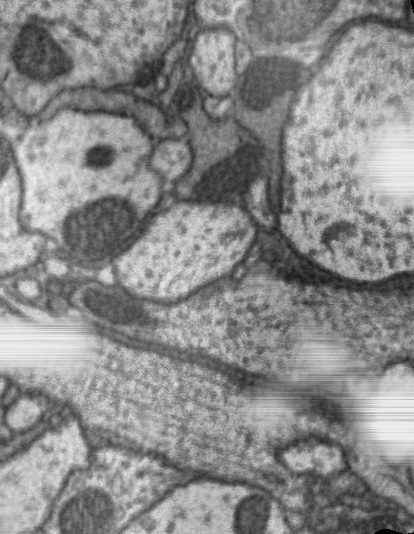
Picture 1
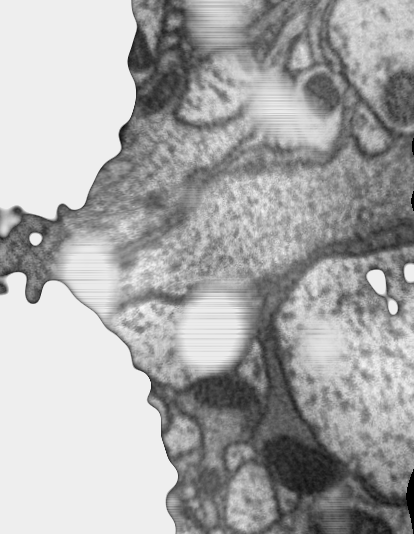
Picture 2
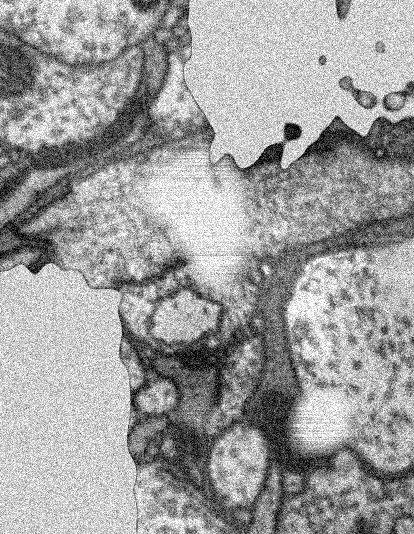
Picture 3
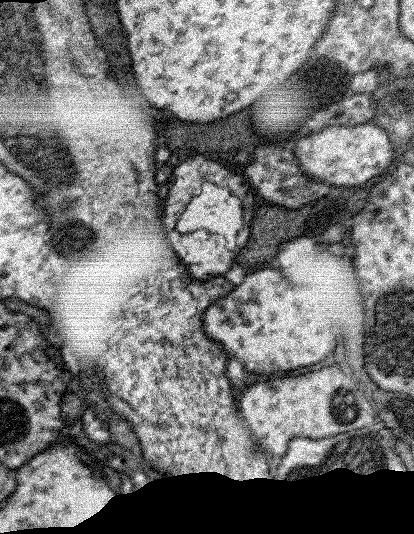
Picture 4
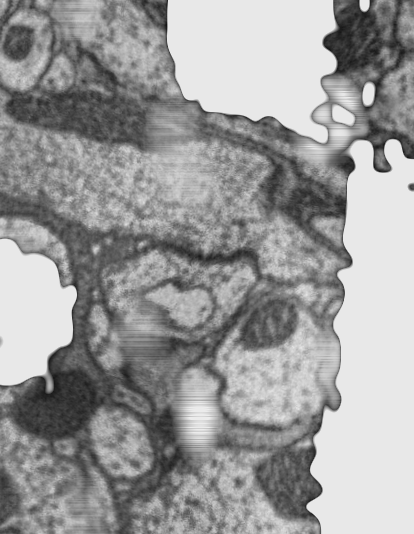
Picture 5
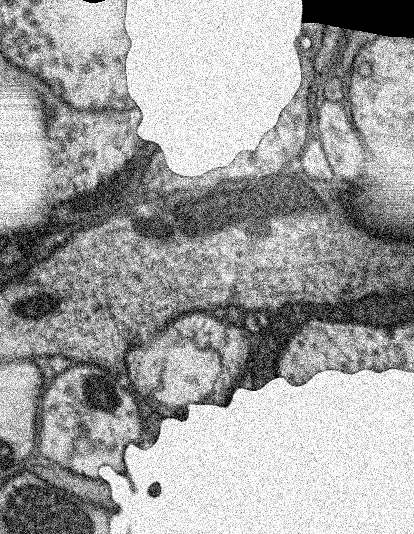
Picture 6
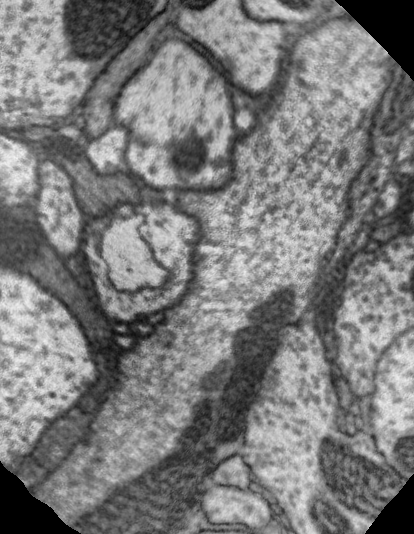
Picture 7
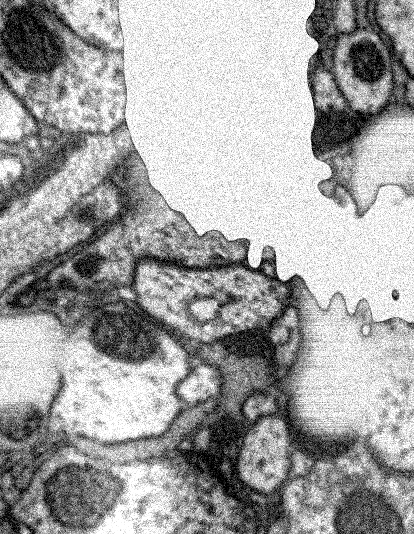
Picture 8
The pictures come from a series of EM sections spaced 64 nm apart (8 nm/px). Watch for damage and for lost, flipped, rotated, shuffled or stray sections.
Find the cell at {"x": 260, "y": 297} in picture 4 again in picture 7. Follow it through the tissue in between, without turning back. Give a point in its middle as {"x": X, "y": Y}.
{"x": 180, "y": 121}

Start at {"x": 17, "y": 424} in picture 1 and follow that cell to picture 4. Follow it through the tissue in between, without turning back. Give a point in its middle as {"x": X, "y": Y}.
{"x": 96, "y": 429}

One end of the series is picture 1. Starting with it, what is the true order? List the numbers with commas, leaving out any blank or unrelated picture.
1, 2, 8, 5, 3, 6, 7, 4

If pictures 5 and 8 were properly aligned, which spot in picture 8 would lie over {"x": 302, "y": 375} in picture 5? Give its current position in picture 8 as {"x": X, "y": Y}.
{"x": 80, "y": 389}

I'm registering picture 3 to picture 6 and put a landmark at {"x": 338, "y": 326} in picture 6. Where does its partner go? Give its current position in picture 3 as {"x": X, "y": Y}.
{"x": 339, "y": 258}

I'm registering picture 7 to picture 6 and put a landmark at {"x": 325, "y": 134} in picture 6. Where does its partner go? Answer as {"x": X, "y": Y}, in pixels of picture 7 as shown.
{"x": 247, "y": 496}

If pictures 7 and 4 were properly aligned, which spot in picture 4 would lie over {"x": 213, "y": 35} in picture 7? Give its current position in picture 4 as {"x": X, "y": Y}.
{"x": 301, "y": 388}

